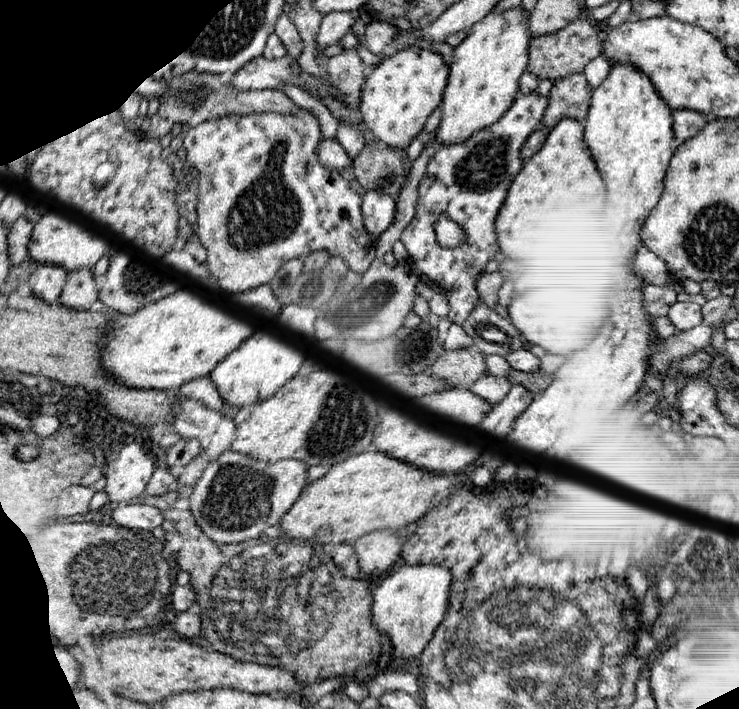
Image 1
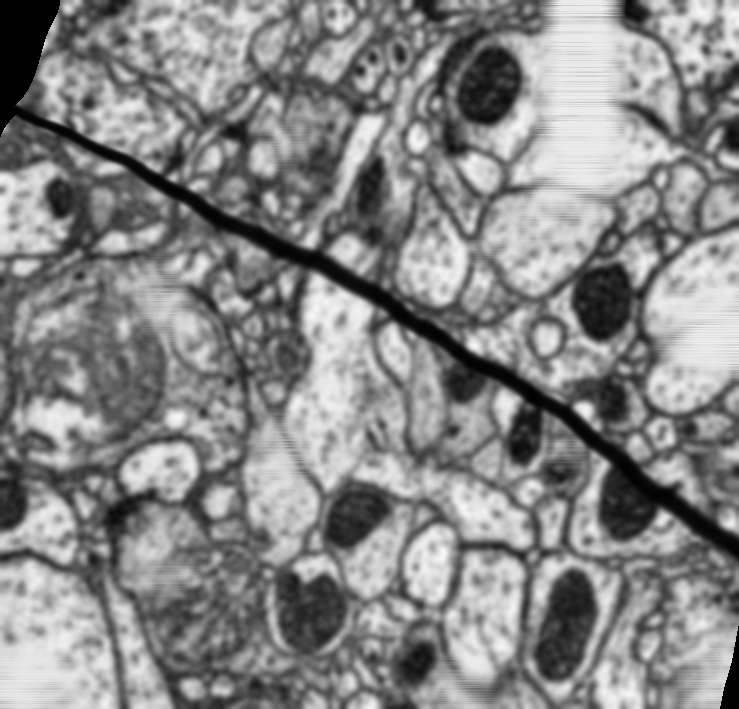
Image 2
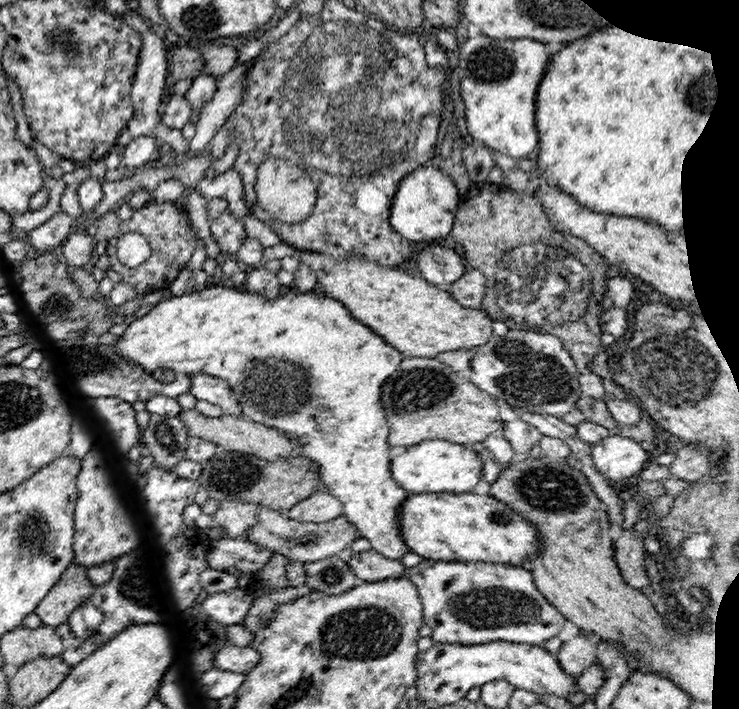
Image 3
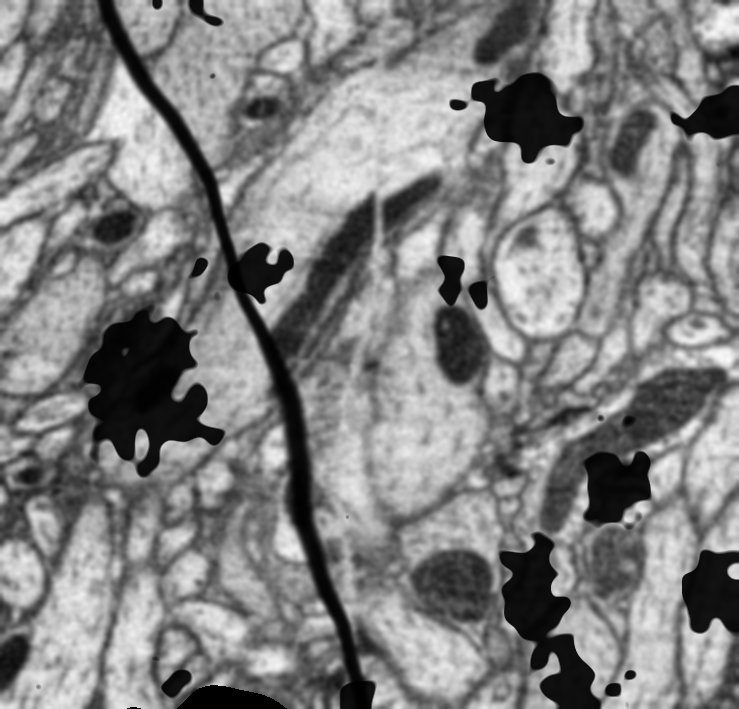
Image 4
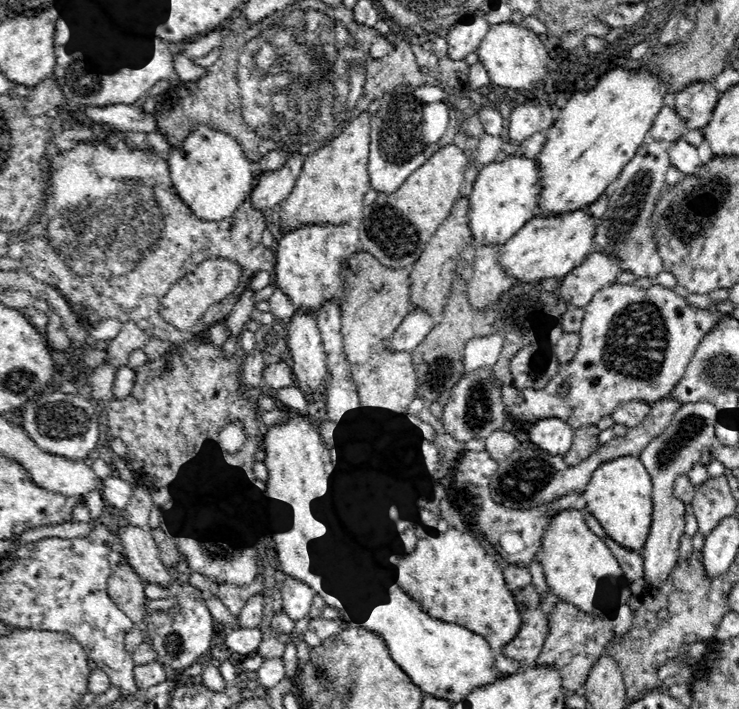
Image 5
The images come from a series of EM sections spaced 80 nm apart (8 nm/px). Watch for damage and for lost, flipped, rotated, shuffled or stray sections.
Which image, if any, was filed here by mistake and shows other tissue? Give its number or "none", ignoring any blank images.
4

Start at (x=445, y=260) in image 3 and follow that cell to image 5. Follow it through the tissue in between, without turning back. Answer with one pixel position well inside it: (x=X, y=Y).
(x=273, y=188)

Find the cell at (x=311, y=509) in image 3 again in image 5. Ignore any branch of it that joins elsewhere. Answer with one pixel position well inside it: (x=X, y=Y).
(x=489, y=282)

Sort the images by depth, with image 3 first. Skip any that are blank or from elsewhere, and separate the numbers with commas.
3, 2, 1, 5

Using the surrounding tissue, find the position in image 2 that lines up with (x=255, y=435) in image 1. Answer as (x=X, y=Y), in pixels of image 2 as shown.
(x=373, y=583)

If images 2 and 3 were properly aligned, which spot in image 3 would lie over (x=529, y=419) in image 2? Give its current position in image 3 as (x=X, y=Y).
(x=279, y=537)

